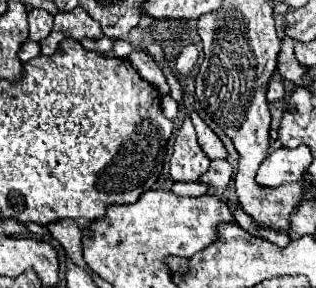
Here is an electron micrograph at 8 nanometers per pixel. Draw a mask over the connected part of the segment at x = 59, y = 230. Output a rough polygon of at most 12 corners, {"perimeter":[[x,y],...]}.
{"perimeter":[[76,221],[48,225],[66,255],[84,271],[90,269],[82,255],[82,231]]}

